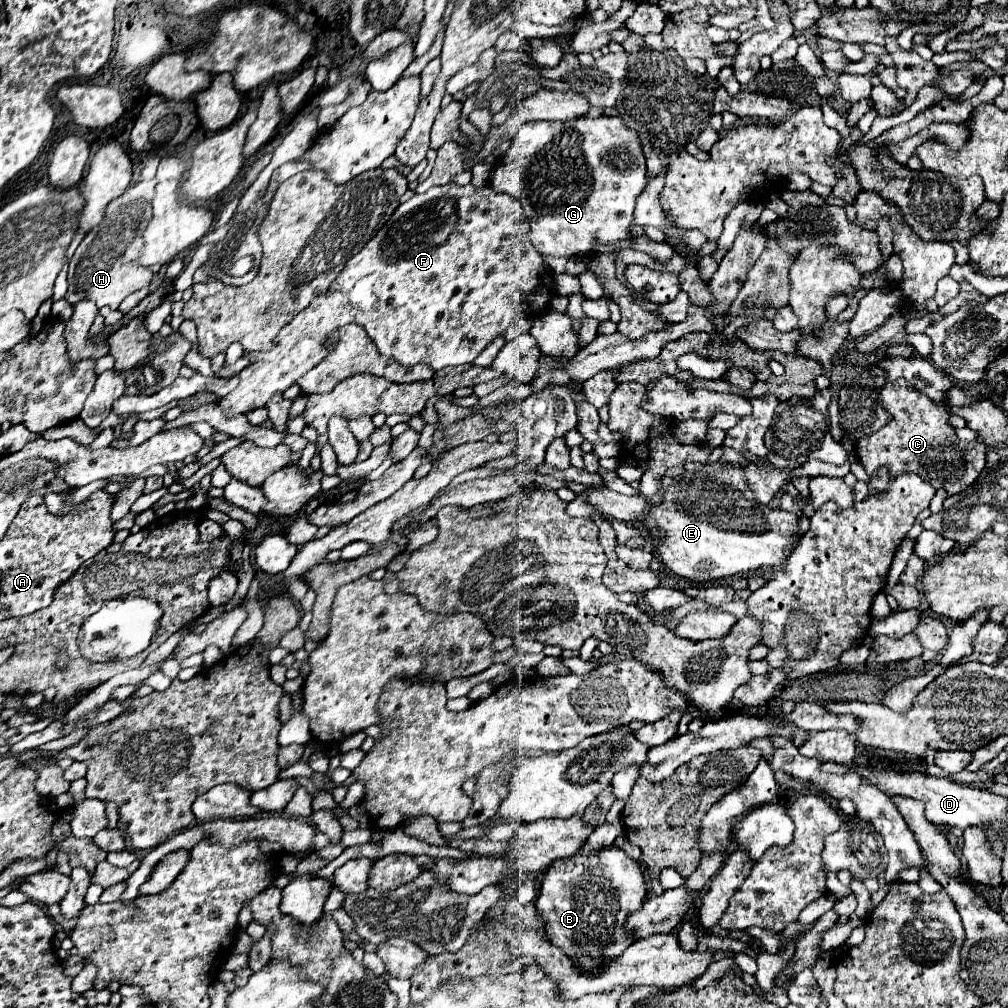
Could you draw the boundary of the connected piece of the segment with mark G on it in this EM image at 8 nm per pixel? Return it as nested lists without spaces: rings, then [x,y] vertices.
[[[584,116],[566,122],[526,122],[512,138],[510,150],[500,166],[496,166],[487,185],[496,192],[514,196],[524,214],[536,214],[536,242],[532,242],[532,246],[540,254],[576,258],[578,254],[594,250],[594,240],[610,246],[616,240],[632,238],[628,226],[632,224],[636,198],[646,188],[646,160],[638,134],[628,130],[616,116]]]

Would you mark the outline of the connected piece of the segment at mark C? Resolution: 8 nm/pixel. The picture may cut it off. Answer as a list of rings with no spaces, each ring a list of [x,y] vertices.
[[[904,378],[888,382],[882,388],[882,404],[894,420],[856,444],[856,456],[870,476],[880,466],[890,468],[890,478],[902,472],[916,472],[932,482],[934,488],[944,488],[950,496],[966,490],[980,476],[986,464],[986,446],[978,440],[964,444],[956,438],[954,428],[948,424],[950,412],[942,404],[934,404]]]

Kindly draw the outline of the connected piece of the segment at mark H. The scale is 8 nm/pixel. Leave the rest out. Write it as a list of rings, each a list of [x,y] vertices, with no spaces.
[[[156,178],[142,180],[142,182],[134,184],[134,186],[130,186],[120,198],[112,200],[106,206],[104,222],[100,222],[100,226],[94,226],[86,234],[86,238],[82,240],[82,244],[78,246],[78,250],[74,252],[74,256],[70,260],[68,292],[66,292],[64,300],[72,302],[72,304],[78,304],[82,298],[90,298],[90,300],[96,302],[98,308],[102,308],[102,306],[108,304],[112,310],[118,310],[120,302],[128,294],[132,294],[132,292],[136,292],[136,290],[140,290],[140,288],[144,288],[144,286],[148,286],[152,282],[152,278],[154,278],[152,270],[144,268],[144,266],[138,266],[136,260],[142,254],[142,232],[146,230],[146,226],[148,226],[148,222],[152,218],[152,204],[150,202],[152,202],[152,196],[154,196],[154,188],[156,188]]]

